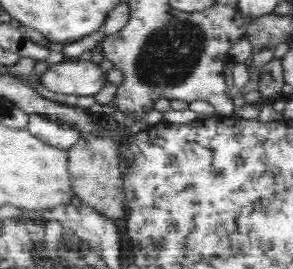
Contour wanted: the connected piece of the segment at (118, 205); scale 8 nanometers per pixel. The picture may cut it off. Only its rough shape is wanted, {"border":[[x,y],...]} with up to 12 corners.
{"border":[[83,137],[67,151],[72,195],[113,220],[124,210],[119,145]]}

